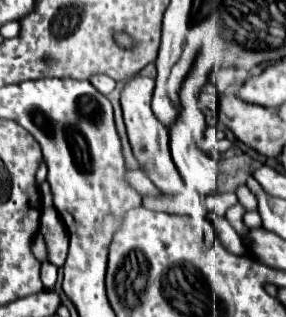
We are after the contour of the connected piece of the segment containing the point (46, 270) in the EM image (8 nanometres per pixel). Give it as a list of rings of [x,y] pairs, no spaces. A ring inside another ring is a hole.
[[[42,263],[40,279],[44,283],[44,289],[52,289],[54,283],[56,283],[56,267],[52,263]]]

